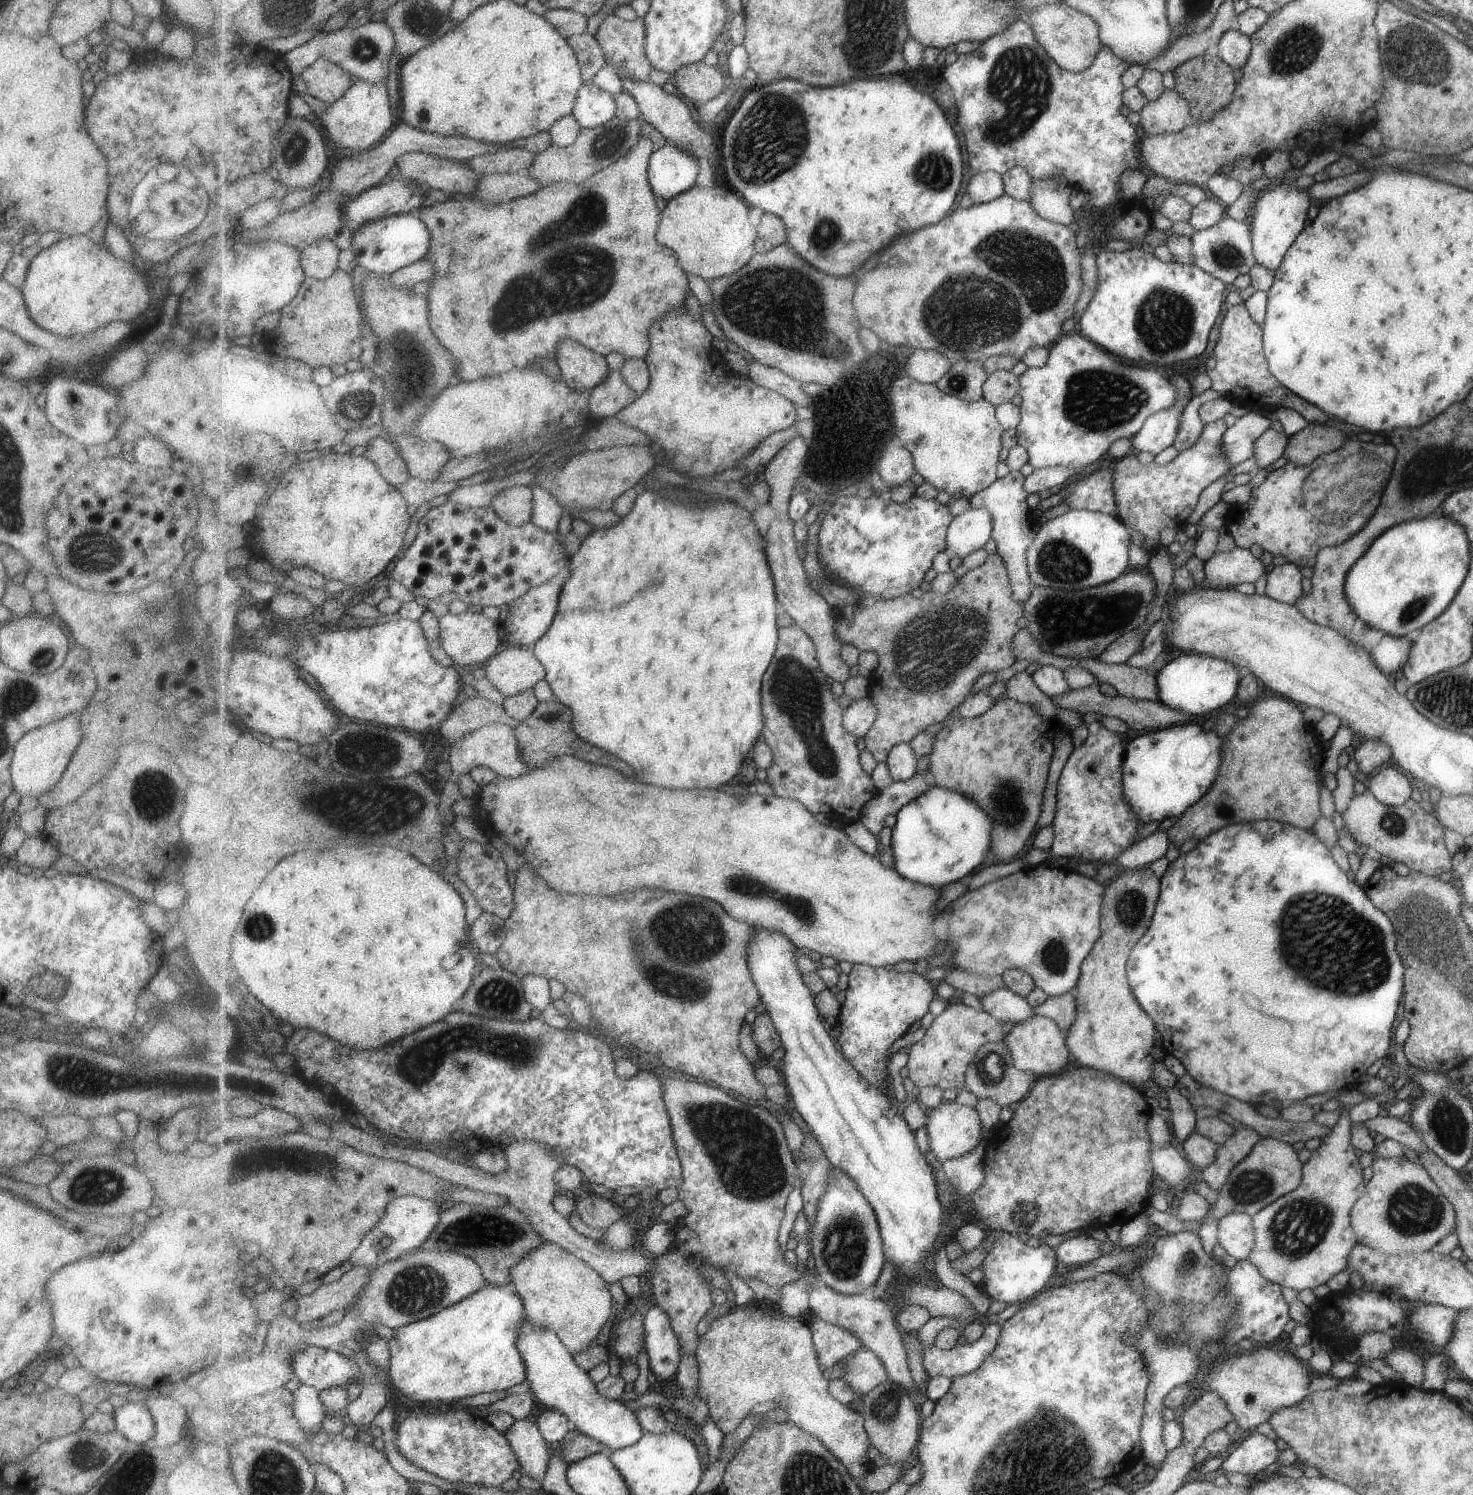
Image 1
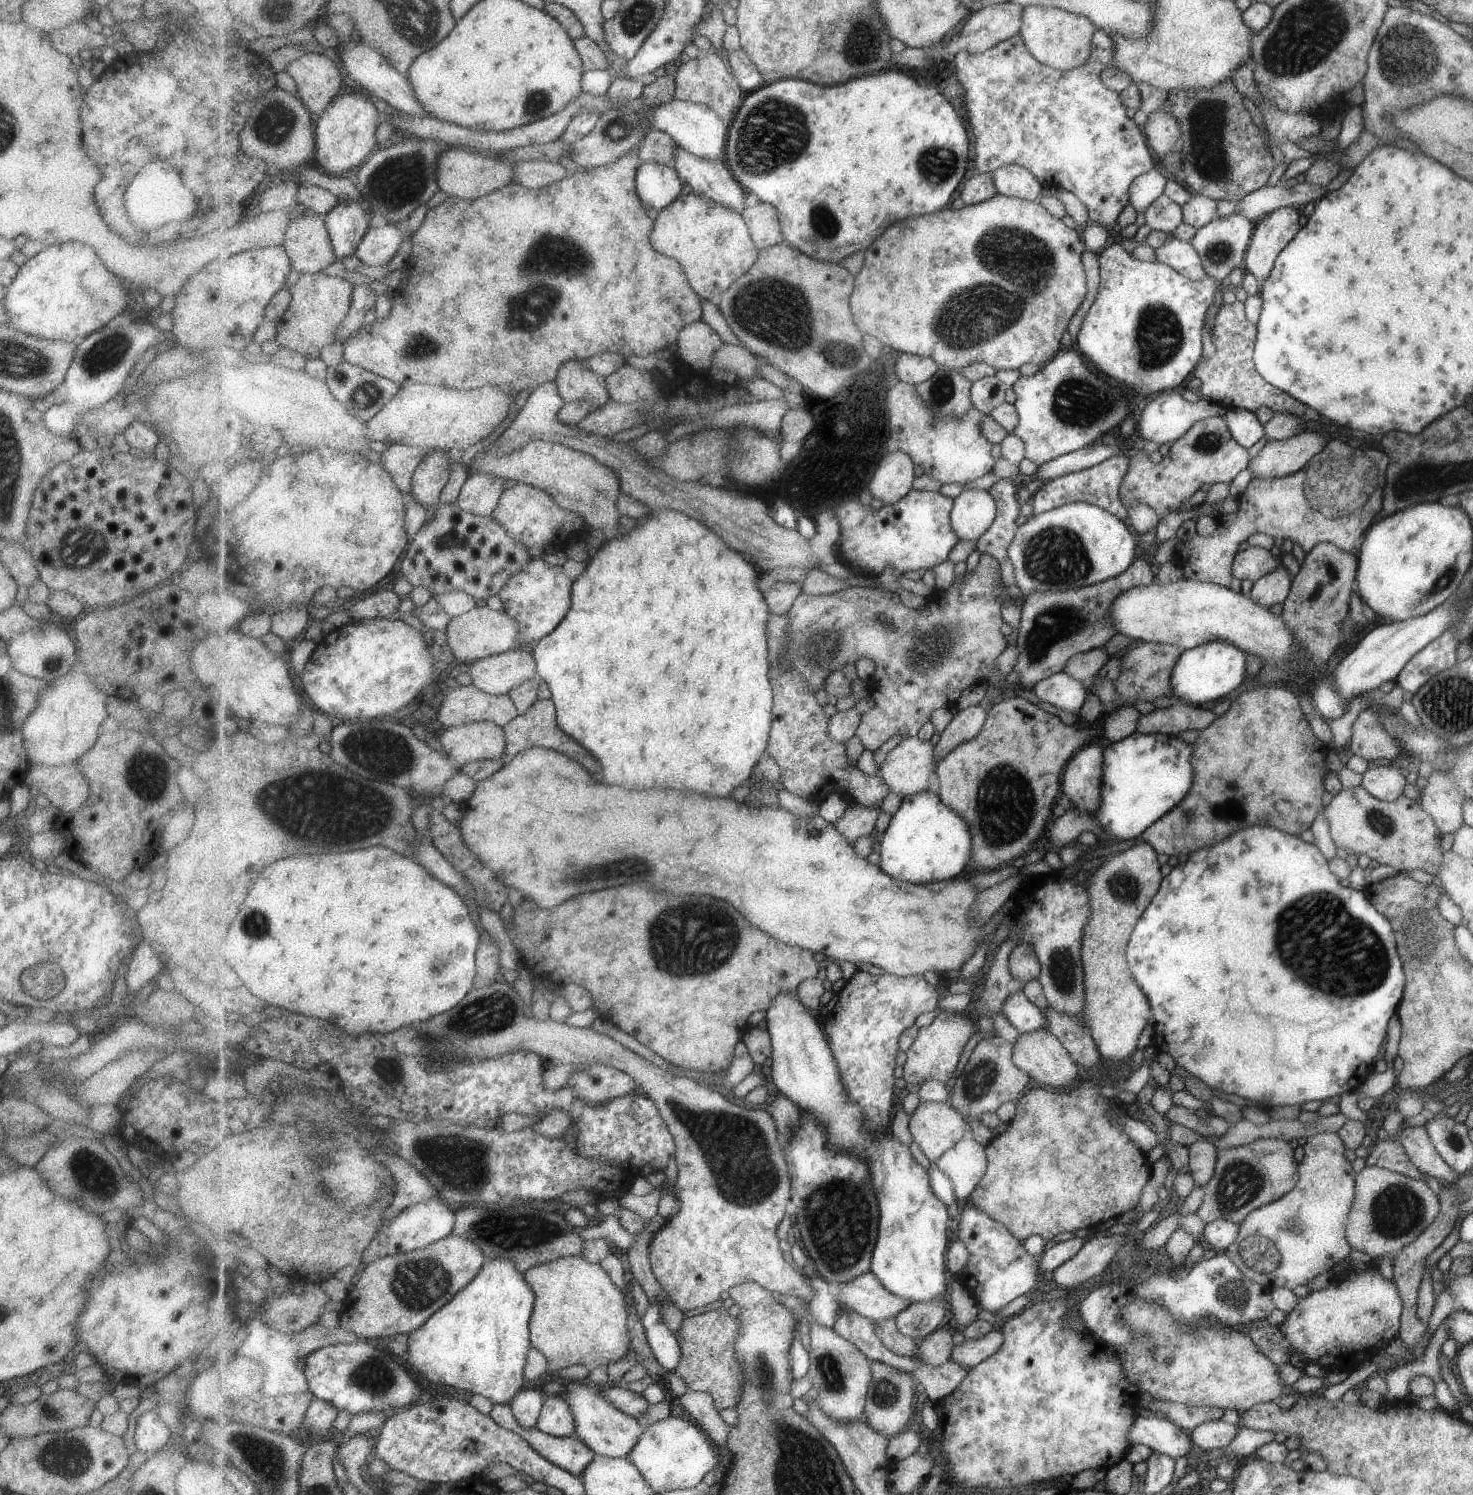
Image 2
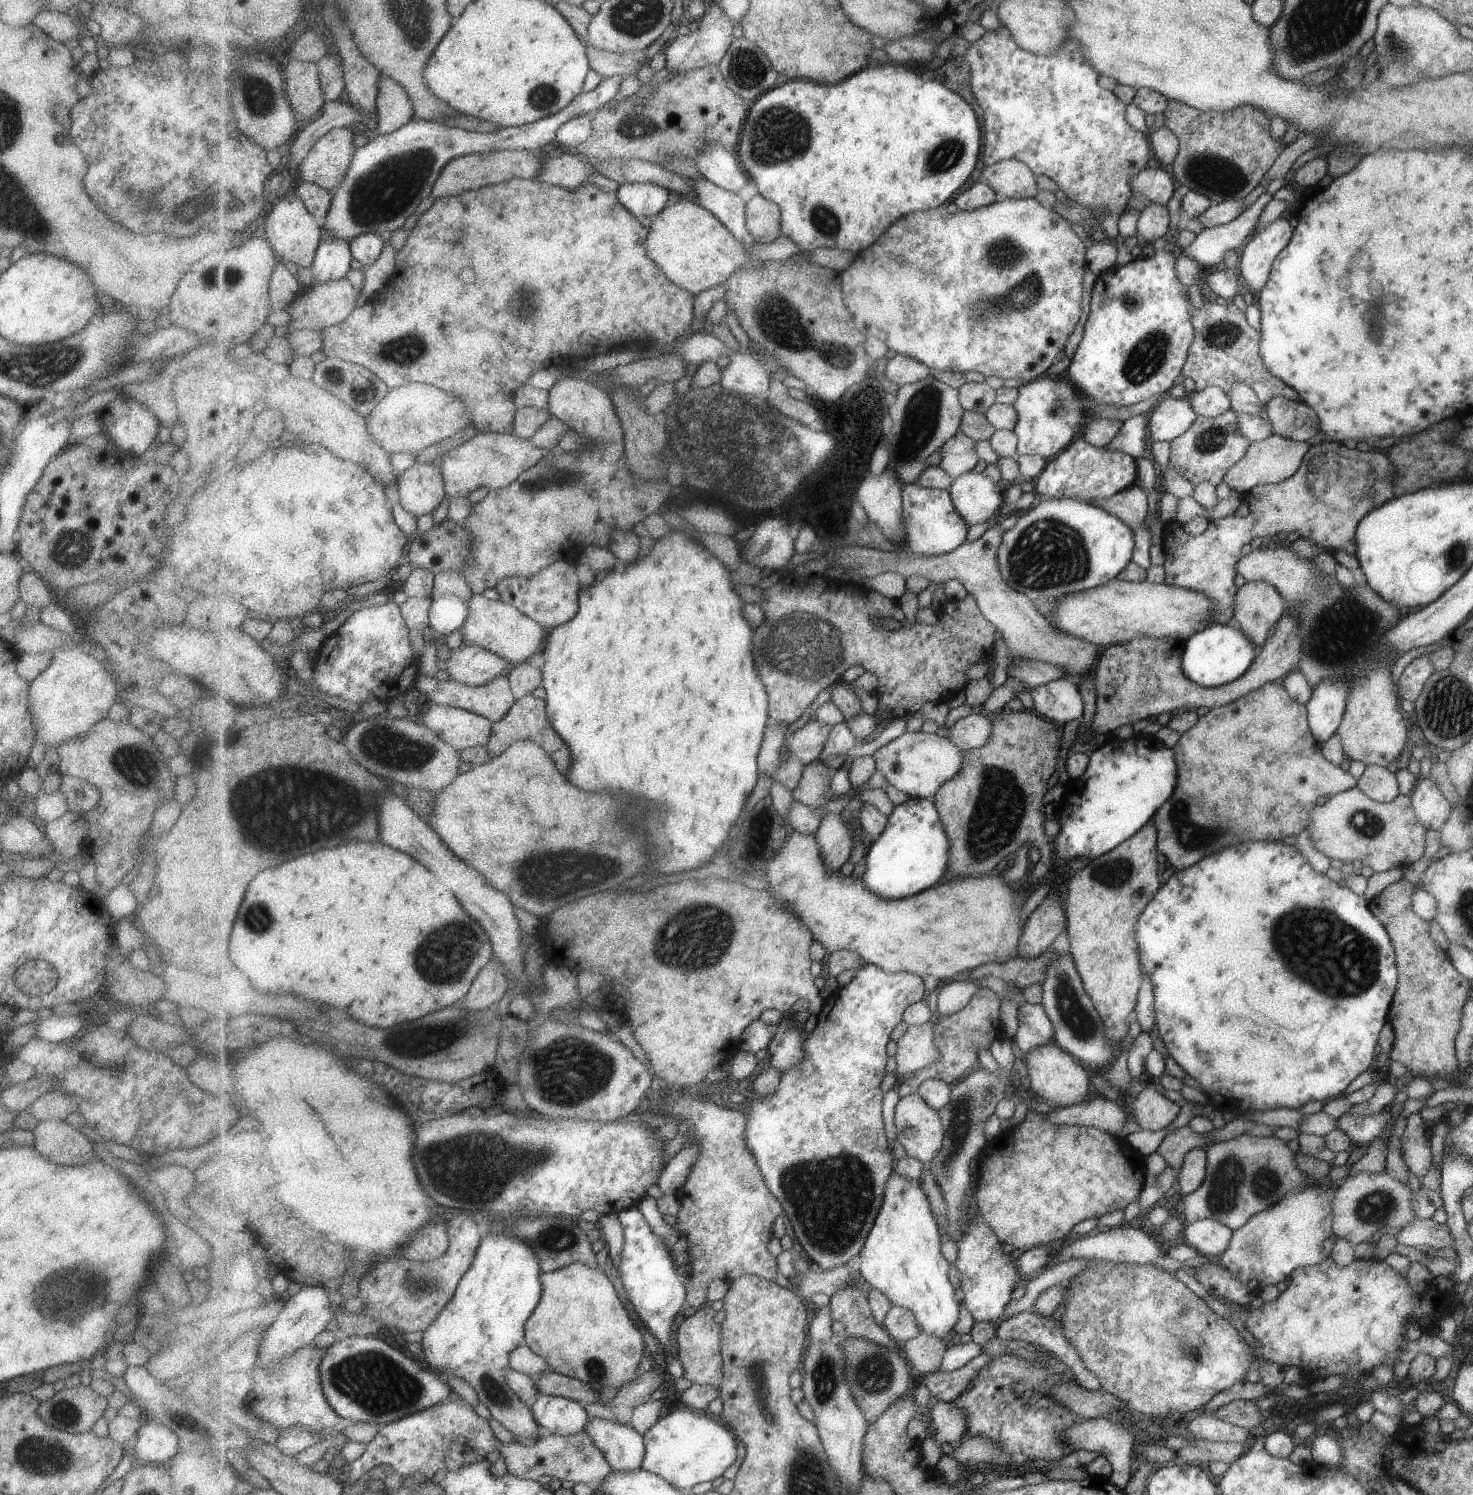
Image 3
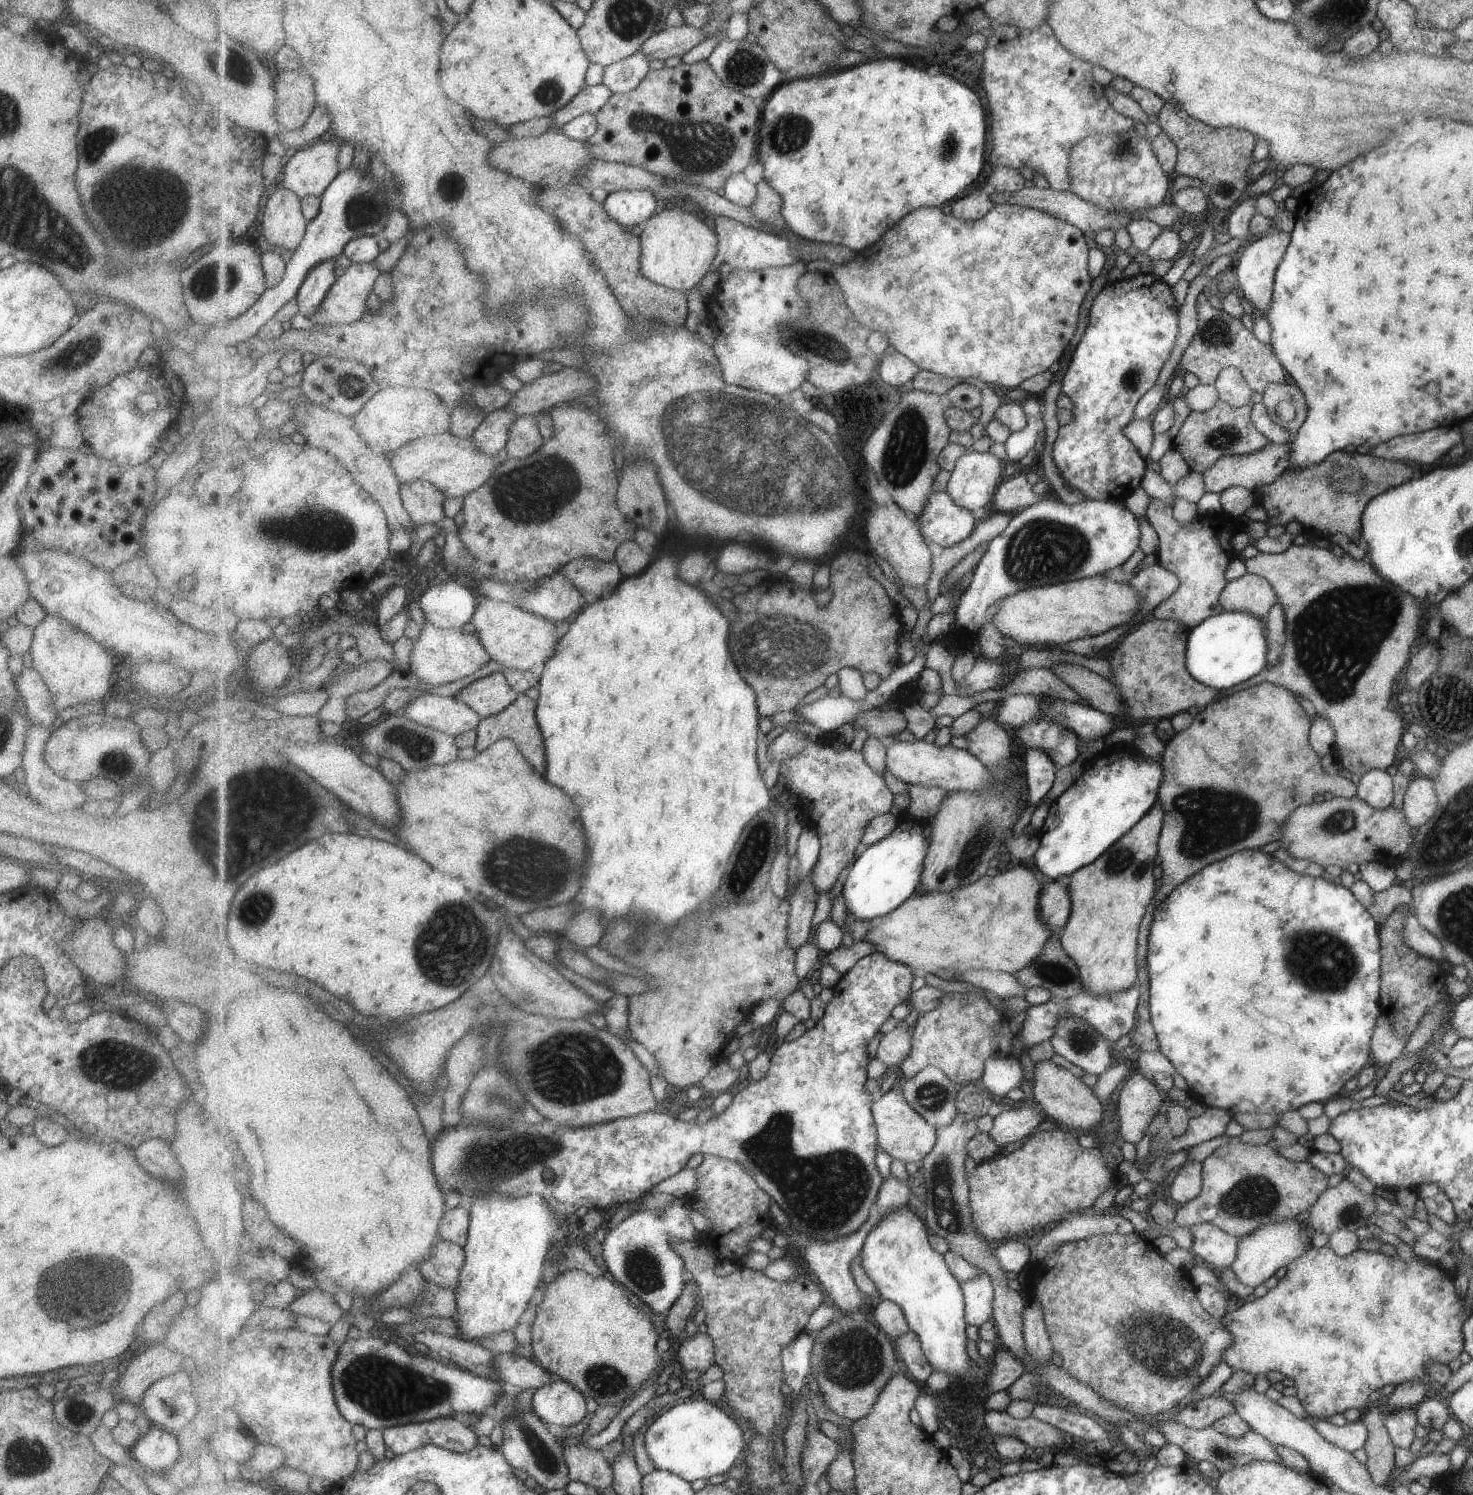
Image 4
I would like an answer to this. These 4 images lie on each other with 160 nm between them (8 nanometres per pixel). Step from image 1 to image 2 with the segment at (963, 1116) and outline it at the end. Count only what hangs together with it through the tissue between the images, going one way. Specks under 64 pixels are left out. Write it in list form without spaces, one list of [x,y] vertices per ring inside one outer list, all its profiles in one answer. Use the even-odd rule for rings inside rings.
[[[922,1100],[917,1110],[908,1115],[912,1142],[921,1146],[931,1162],[937,1162],[961,1138],[970,1135],[967,1119],[949,1103]]]

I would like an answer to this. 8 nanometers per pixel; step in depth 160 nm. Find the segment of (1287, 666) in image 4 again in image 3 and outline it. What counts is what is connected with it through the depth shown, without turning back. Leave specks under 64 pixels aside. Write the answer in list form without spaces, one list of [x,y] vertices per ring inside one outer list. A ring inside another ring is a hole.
[[[1260,546],[1251,550],[1249,554],[1245,554],[1237,560],[1235,573],[1243,576],[1245,581],[1260,581],[1272,585],[1283,597],[1284,611],[1295,616],[1295,622],[1299,628],[1299,638],[1301,638],[1299,648],[1301,658],[1296,666],[1311,690],[1321,680],[1327,678],[1337,680],[1337,677],[1341,676],[1349,682],[1351,688],[1349,688],[1349,694],[1345,700],[1344,715],[1341,718],[1340,727],[1336,729],[1343,754],[1346,754],[1351,762],[1359,761],[1365,767],[1367,765],[1387,767],[1389,762],[1401,752],[1405,738],[1407,738],[1407,728],[1405,728],[1401,712],[1397,710],[1397,696],[1393,690],[1395,683],[1391,682],[1391,678],[1389,678],[1395,654],[1389,650],[1385,652],[1385,648],[1381,648],[1381,640],[1383,640],[1385,632],[1389,632],[1401,620],[1405,611],[1393,608],[1393,604],[1389,604],[1385,598],[1381,598],[1367,584],[1359,586],[1355,583],[1353,587],[1343,588],[1335,576],[1329,576],[1329,578],[1321,576],[1317,572],[1317,566],[1310,559],[1300,559],[1293,554],[1291,548],[1287,547],[1272,550],[1269,546]],[[1377,658],[1381,660],[1379,668],[1369,668],[1369,662],[1371,660],[1375,662]]]

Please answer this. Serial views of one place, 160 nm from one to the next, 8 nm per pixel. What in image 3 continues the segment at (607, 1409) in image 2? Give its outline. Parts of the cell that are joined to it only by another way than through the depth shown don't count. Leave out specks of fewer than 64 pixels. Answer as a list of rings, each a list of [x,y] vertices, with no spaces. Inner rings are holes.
[[[590,1418],[585,1430],[605,1453],[615,1471],[634,1471],[642,1467],[646,1440],[629,1422]]]

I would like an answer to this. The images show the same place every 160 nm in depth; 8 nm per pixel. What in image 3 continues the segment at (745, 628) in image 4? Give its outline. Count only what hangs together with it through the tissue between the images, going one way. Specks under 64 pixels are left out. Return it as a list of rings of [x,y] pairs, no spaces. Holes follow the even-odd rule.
[[[821,570],[807,575],[803,571],[781,575],[781,580],[771,588],[765,589],[765,600],[757,602],[765,614],[765,624],[757,630],[757,642],[753,640],[755,666],[767,688],[769,698],[769,718],[771,722],[784,721],[797,725],[809,713],[809,706],[815,698],[834,683],[839,682],[849,668],[860,665],[866,671],[879,676],[878,706],[881,709],[879,726],[892,719],[906,719],[920,712],[929,702],[951,700],[953,694],[966,689],[967,670],[979,660],[990,658],[995,642],[995,624],[991,624],[981,611],[977,600],[968,594],[958,603],[959,621],[951,614],[940,612],[941,621],[937,626],[917,623],[907,626],[905,612],[899,602],[871,591],[856,582],[836,581]],[[877,620],[897,620],[902,624],[899,630],[884,630]]]

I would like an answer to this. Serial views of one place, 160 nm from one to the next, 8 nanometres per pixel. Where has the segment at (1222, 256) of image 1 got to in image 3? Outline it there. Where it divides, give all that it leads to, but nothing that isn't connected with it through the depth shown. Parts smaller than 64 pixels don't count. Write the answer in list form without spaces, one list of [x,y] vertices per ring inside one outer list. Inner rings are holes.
[[[1269,192],[1261,194],[1251,206],[1248,206],[1229,223],[1213,226],[1213,228],[1202,228],[1195,239],[1183,248],[1181,254],[1189,256],[1204,269],[1217,269],[1223,260],[1225,249],[1240,249],[1253,231],[1258,216],[1263,206],[1272,195]]]

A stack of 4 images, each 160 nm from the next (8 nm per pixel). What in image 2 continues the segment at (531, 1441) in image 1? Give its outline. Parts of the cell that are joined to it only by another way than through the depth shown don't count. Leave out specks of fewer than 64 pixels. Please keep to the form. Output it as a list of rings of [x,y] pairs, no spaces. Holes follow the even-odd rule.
[[[526,1387],[516,1396],[511,1412],[515,1414],[523,1428],[536,1428],[537,1420],[541,1418],[543,1404],[546,1402],[547,1395],[542,1393],[539,1387],[531,1389]]]

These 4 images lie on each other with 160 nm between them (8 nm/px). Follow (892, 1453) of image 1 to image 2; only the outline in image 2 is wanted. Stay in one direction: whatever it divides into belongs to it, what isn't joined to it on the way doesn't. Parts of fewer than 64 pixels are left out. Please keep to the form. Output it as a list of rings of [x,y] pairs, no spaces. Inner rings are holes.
[[[878,1361],[871,1362],[871,1370],[873,1376],[866,1400],[865,1422],[886,1438],[895,1438],[914,1426],[916,1388],[913,1386],[912,1374]]]

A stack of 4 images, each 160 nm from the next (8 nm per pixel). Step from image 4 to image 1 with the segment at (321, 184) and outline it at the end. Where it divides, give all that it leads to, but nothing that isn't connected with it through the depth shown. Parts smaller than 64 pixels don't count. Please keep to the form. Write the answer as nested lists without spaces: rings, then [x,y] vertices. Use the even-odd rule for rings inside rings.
[[[363,79],[356,80],[345,96],[330,105],[324,114],[316,116],[322,119],[329,138],[335,145],[348,148],[348,154],[359,154],[377,146],[395,124],[387,84],[367,82]]]

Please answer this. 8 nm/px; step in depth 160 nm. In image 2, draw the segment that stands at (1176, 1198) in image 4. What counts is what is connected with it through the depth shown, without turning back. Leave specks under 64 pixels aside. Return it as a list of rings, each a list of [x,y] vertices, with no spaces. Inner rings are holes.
[[[1197,1140],[1188,1147],[1189,1176],[1193,1186],[1204,1186],[1212,1178],[1216,1166],[1216,1147],[1207,1140]]]

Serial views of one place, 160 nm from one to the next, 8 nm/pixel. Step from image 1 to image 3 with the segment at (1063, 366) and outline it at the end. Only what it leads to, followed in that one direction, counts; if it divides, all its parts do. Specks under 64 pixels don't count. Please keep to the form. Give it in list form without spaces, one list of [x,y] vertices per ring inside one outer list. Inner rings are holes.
[[[1042,375],[1022,384],[1013,406],[1019,414],[1019,423],[1014,431],[1019,438],[1019,456],[1038,455],[1047,461],[1053,460],[1071,444],[1083,424],[1083,398],[1067,384],[1067,380]]]

